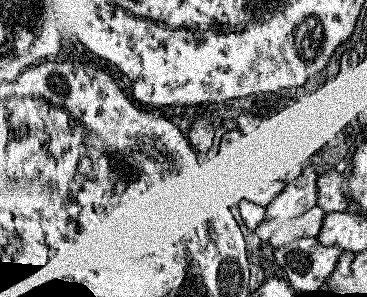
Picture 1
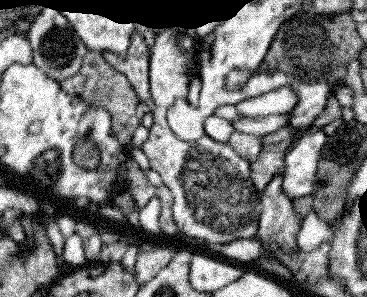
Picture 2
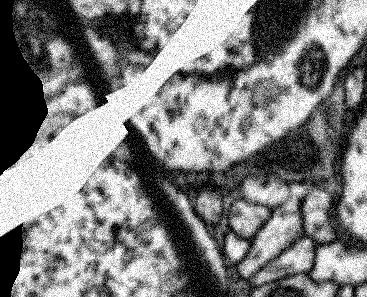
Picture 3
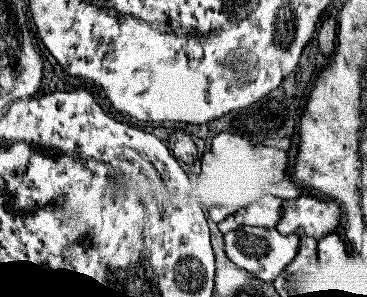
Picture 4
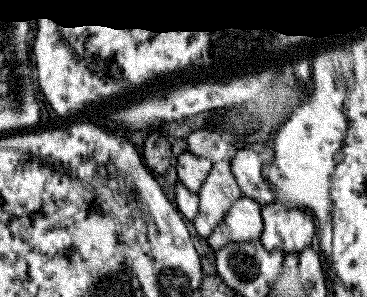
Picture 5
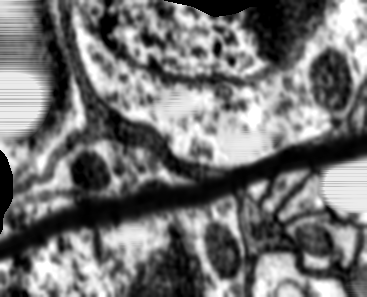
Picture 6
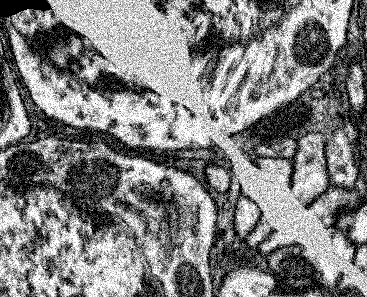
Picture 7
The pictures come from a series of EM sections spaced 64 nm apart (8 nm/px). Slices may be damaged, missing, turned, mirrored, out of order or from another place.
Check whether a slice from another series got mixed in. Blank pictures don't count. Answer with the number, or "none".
2

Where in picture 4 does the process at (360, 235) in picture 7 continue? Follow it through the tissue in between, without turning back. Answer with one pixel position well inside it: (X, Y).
(306, 217)

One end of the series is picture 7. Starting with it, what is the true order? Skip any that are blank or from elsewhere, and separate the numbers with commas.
7, 6, 1, 3, 5, 4

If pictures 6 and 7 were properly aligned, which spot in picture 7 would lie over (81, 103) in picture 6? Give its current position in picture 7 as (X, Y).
(26, 117)

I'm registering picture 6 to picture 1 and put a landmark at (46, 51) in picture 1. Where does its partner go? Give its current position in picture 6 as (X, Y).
(76, 129)

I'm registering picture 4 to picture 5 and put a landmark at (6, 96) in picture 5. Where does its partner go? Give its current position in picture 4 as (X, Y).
(5, 49)

